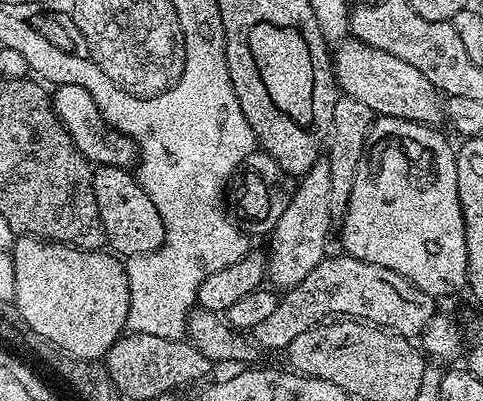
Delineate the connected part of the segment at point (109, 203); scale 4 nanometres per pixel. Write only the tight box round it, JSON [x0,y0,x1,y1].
[92,166,166,259]

